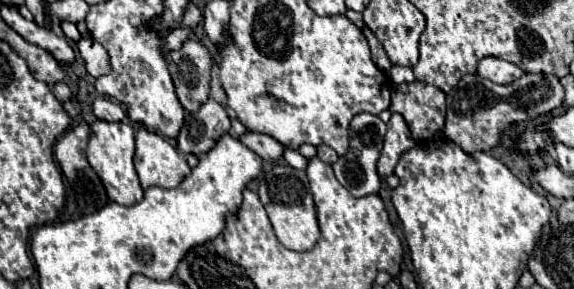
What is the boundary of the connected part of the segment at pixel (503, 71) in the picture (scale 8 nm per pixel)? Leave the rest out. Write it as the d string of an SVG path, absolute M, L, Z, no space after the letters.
M483 57L477 63L477 73L499 85L507 85L523 75L523 71L515 63L509 63L499 57Z

